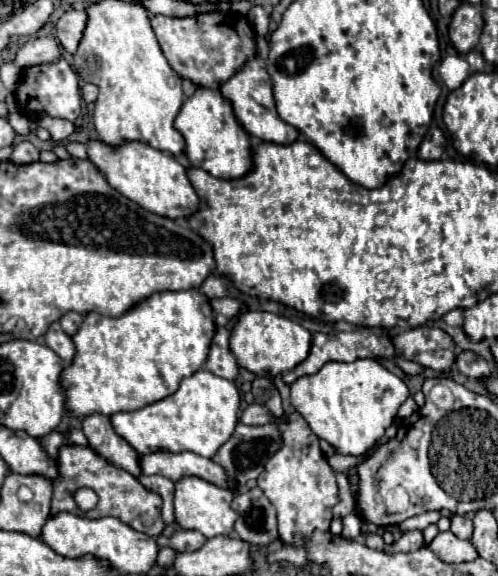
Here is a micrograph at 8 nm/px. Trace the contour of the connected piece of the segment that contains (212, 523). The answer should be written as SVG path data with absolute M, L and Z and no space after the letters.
M197 476L181 478L175 484L175 520L185 530L197 530L205 538L213 536L229 536L233 532L237 512L231 508L233 492L223 490L211 482L205 482Z

